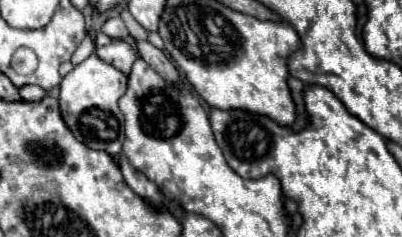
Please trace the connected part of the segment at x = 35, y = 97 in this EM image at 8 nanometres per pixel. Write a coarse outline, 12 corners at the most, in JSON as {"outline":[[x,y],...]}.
{"outline":[[22,86],[20,96],[26,102],[38,102],[46,90],[40,86]]}

